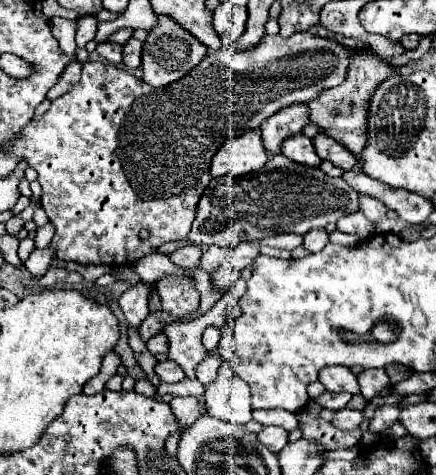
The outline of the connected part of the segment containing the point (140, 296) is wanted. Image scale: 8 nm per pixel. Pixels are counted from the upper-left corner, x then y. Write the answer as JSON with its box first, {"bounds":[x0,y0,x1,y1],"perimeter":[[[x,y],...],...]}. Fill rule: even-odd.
{"bounds":[119,283,149,331],"perimeter":[[[137,283],[135,287],[127,289],[119,297],[119,305],[121,305],[123,313],[125,313],[125,319],[129,321],[129,325],[135,331],[139,331],[141,321],[149,315],[147,301],[149,301],[149,285],[145,285],[145,283]]]}

